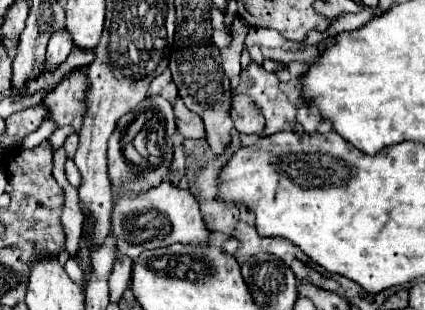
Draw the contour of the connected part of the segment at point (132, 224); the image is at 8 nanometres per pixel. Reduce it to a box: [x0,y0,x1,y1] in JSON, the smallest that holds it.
[111,181,211,259]

